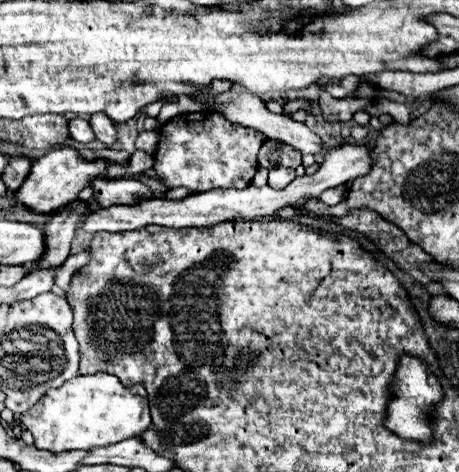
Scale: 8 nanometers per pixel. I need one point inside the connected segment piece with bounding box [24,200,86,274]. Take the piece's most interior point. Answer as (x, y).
(59, 230)

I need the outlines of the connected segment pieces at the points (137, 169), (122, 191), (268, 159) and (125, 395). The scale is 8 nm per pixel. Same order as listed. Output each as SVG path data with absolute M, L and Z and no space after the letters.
M136 150L128 162L128 172L138 176L138 174L144 174L146 170L150 170L154 166L154 156L144 152L144 150Z
M94 178L90 188L94 190L94 200L100 208L114 204L136 204L136 198L152 198L152 190L138 180Z
M268 140L260 148L258 164L264 168L276 168L276 166L298 168L302 164L302 154L296 152L296 148L288 148L286 144L276 144L276 142Z
M112 374L76 376L60 388L46 392L36 406L22 416L22 424L34 436L34 446L48 452L88 450L94 446L108 446L126 438L138 438L150 426L148 394L144 386L126 388Z

